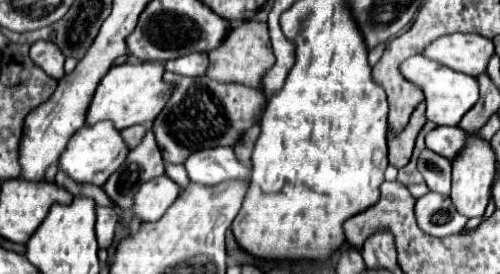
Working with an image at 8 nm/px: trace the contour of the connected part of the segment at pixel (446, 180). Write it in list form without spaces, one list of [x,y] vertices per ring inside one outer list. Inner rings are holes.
[[[424,150],[418,160],[418,170],[424,176],[424,182],[432,192],[450,194],[450,174],[452,174],[452,162],[442,158],[440,154],[434,154],[432,150]]]

